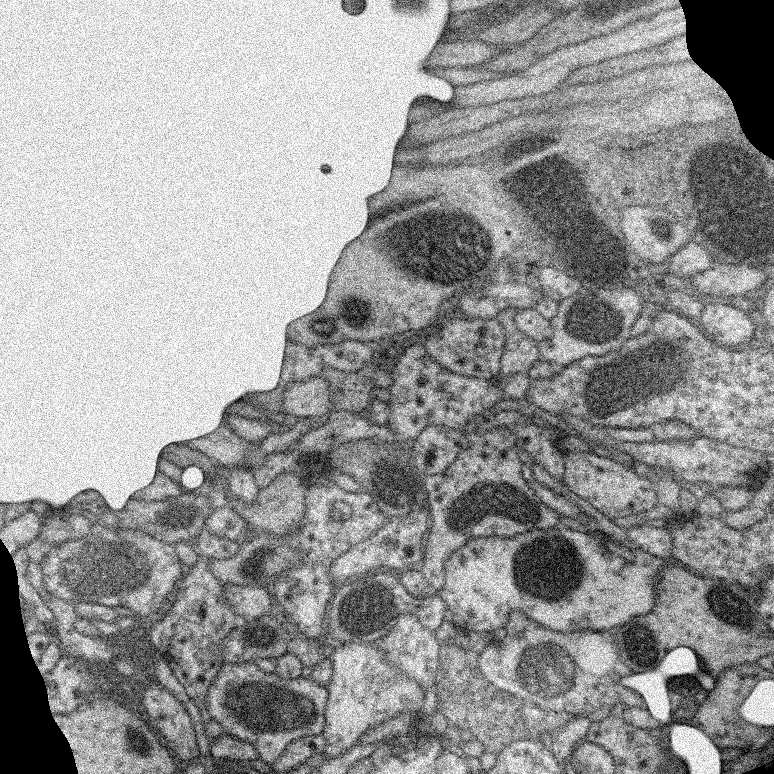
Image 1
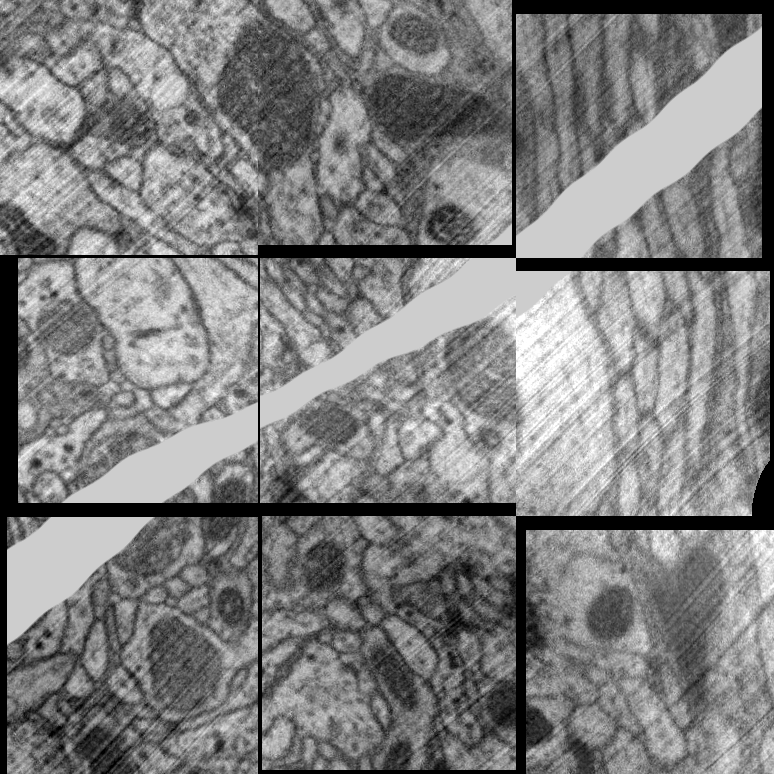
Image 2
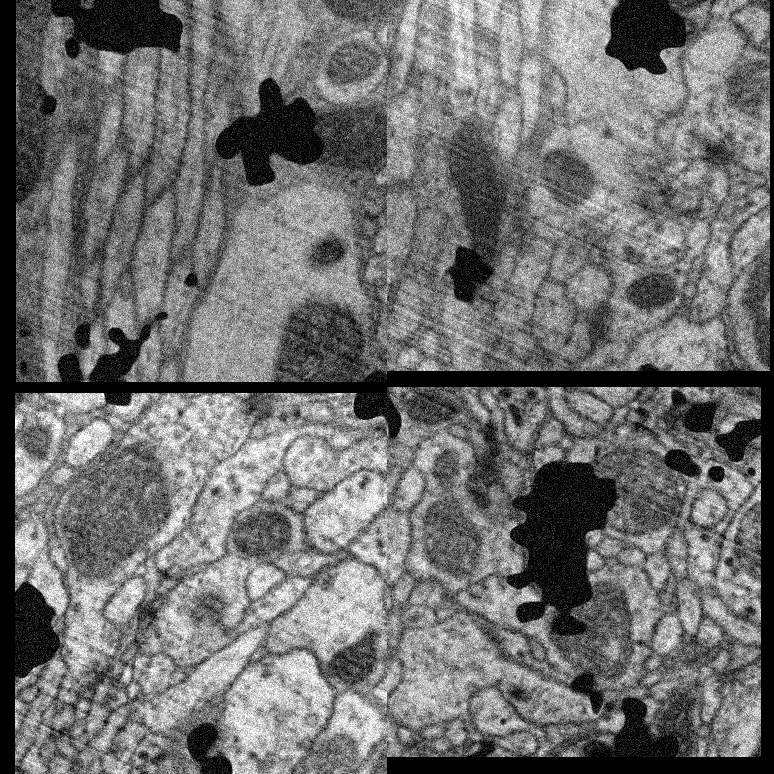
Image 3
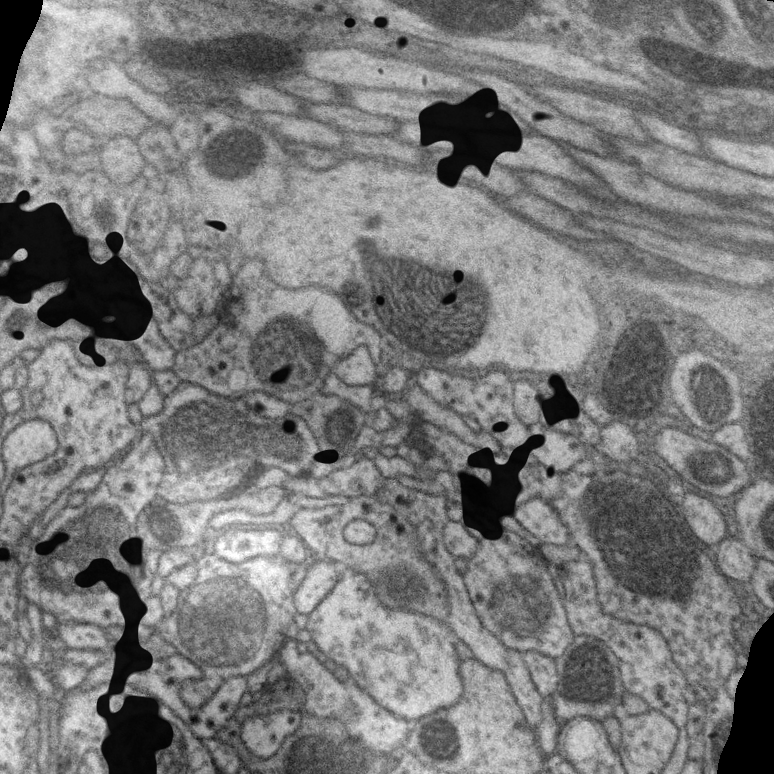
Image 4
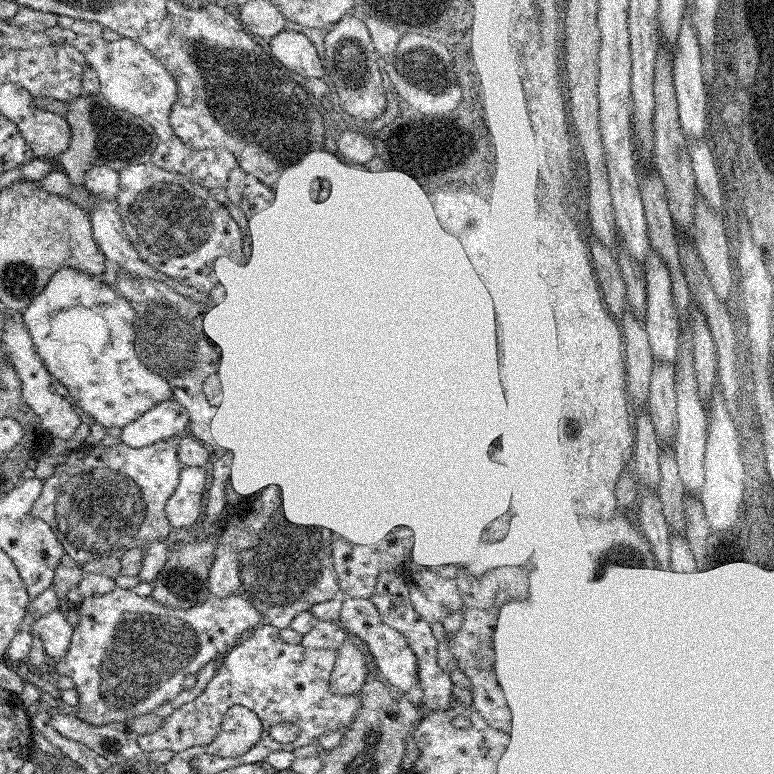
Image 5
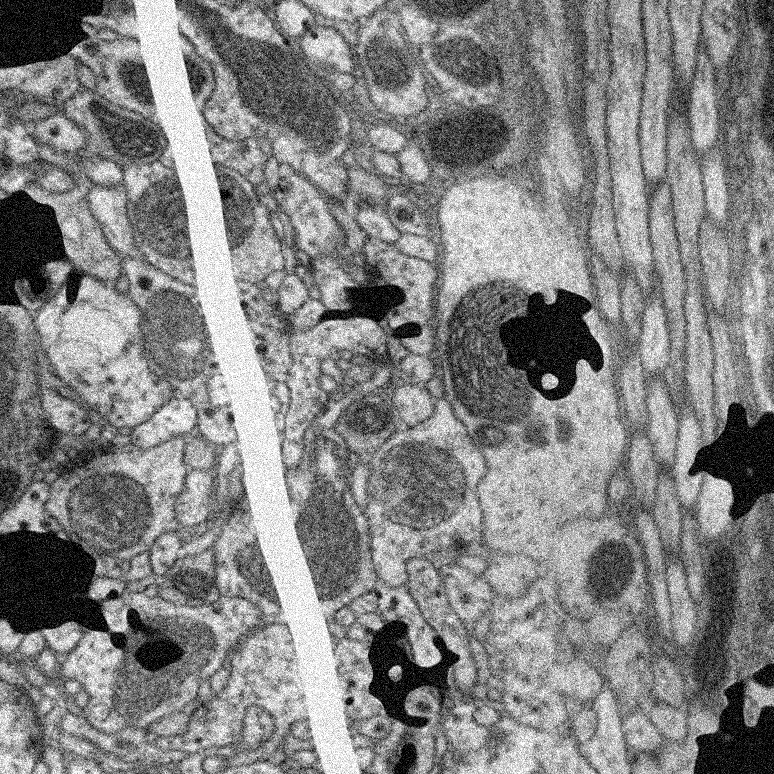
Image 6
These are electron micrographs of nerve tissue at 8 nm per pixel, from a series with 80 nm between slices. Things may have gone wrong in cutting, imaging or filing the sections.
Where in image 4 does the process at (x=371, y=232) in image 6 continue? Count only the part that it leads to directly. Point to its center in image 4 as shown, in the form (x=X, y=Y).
(x=558, y=451)

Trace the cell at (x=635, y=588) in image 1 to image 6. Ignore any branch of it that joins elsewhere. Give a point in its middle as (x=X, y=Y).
(x=91, y=333)

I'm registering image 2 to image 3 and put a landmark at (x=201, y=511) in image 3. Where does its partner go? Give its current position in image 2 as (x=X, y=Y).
(x=185, y=94)

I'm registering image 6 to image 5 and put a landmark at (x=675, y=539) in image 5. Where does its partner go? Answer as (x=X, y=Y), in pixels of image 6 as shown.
(x=667, y=538)

